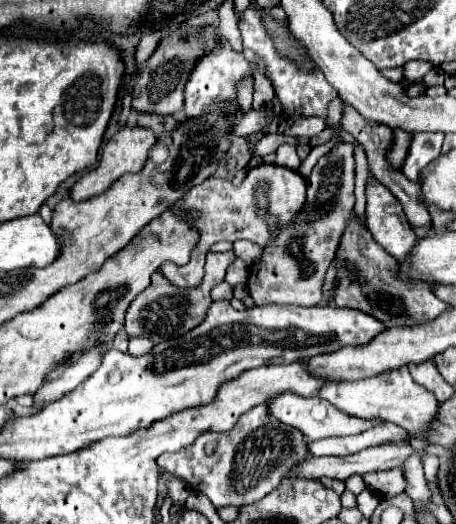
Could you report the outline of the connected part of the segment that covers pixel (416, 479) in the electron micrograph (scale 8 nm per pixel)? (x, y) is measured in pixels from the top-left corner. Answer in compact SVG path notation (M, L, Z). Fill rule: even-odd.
M413 455L407 463L405 463L405 473L407 473L407 489L405 493L415 501L427 501L431 497L431 491L427 487L427 481L423 477L423 467L421 467L421 457Z

